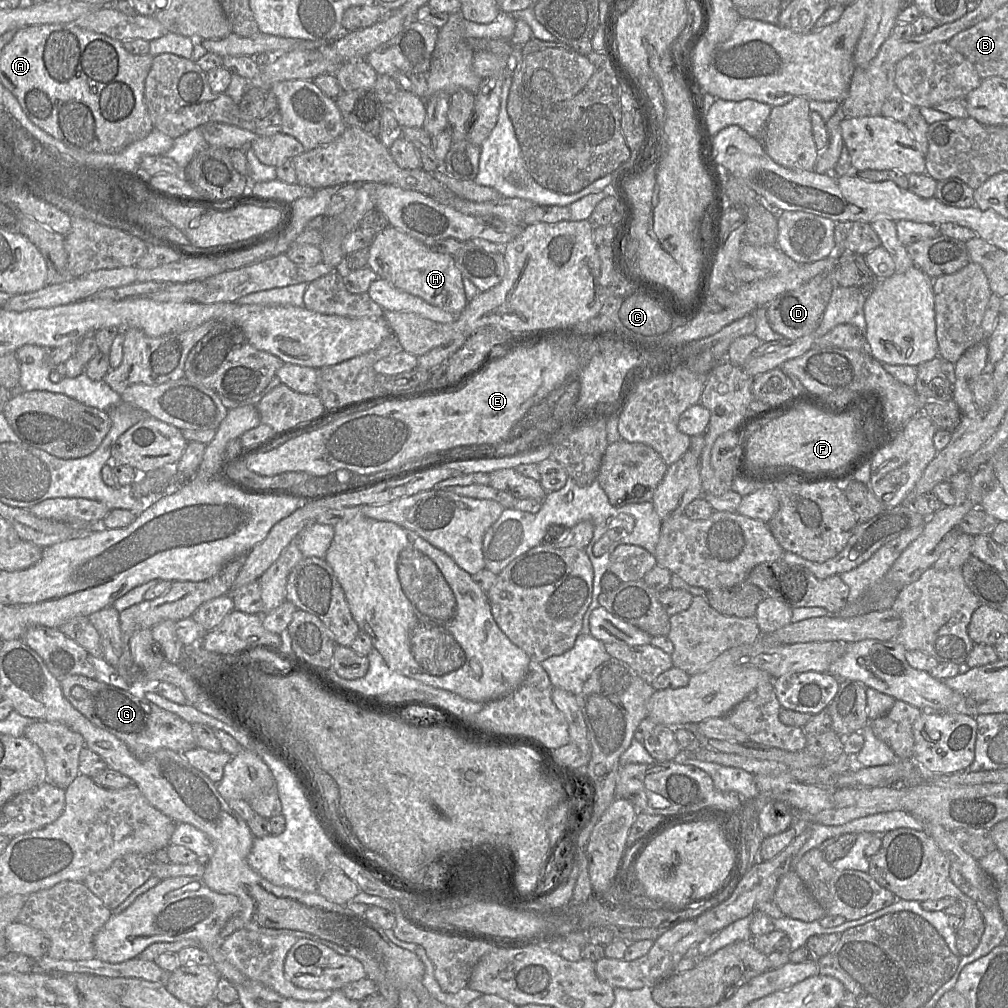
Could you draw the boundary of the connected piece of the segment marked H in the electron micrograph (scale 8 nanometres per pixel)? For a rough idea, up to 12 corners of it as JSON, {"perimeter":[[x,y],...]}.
{"perimeter":[[392,226],[375,235],[367,267],[452,314],[468,303],[453,256]]}

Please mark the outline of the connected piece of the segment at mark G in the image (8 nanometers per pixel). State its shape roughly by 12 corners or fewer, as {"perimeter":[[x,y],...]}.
{"perimeter":[[82,675],[63,695],[137,758],[197,746],[192,725],[148,701]]}

